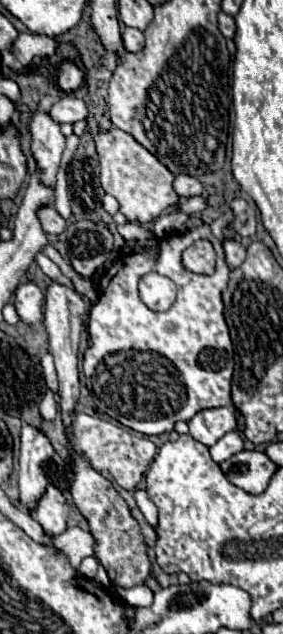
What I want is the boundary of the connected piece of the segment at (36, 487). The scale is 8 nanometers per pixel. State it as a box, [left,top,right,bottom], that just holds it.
[19,424,53,512]

